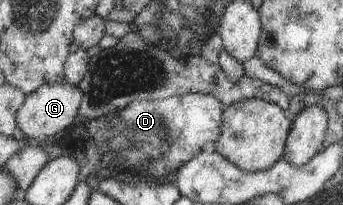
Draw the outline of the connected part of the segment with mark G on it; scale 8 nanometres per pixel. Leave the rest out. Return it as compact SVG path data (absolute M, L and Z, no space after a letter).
M44 83L34 93L26 95L27 99L23 107L20 107L16 115L16 121L25 137L37 144L41 143L46 137L54 135L66 127L71 126L78 113L78 108L82 101L83 91L78 85L72 83Z

